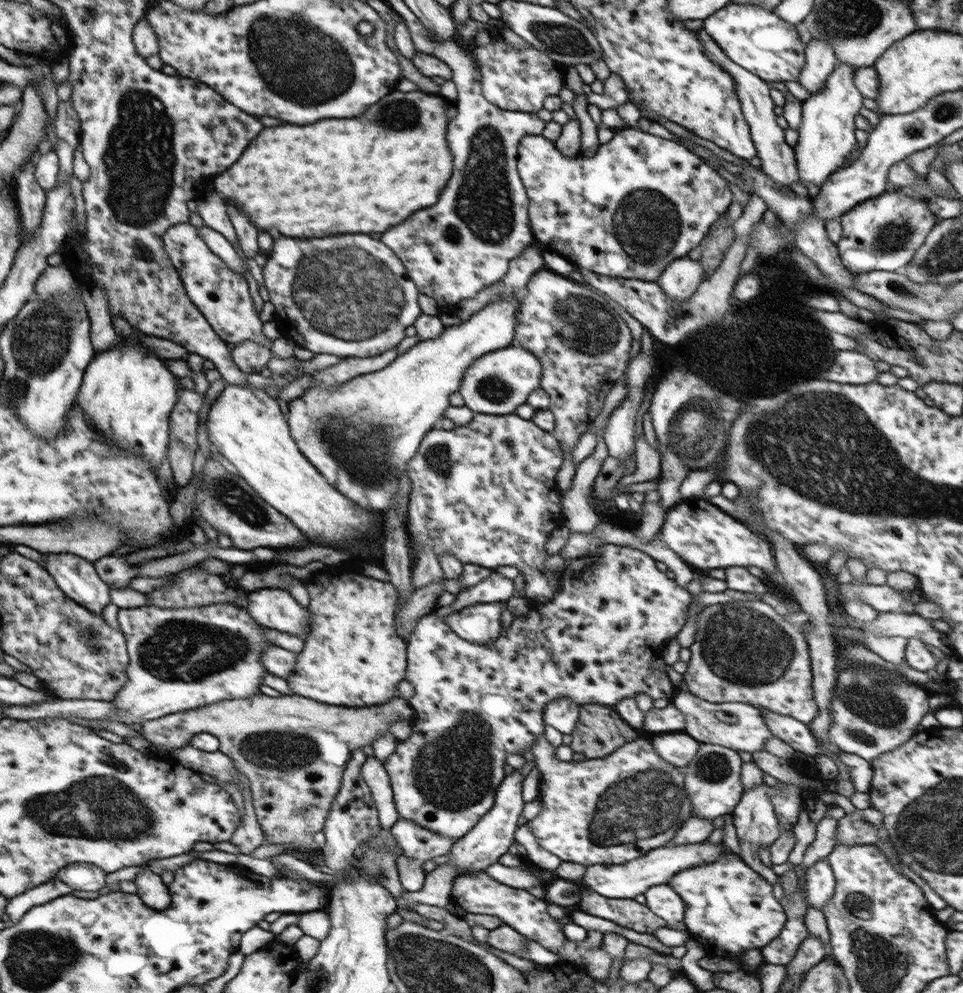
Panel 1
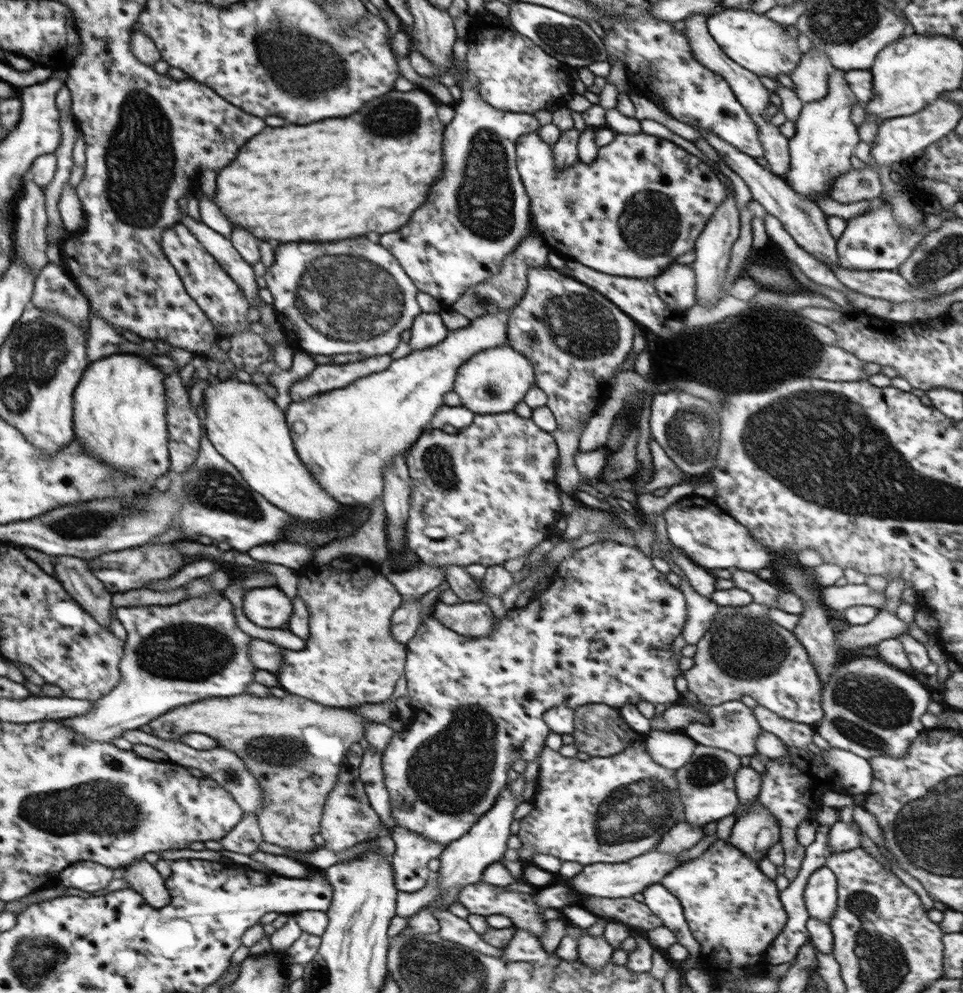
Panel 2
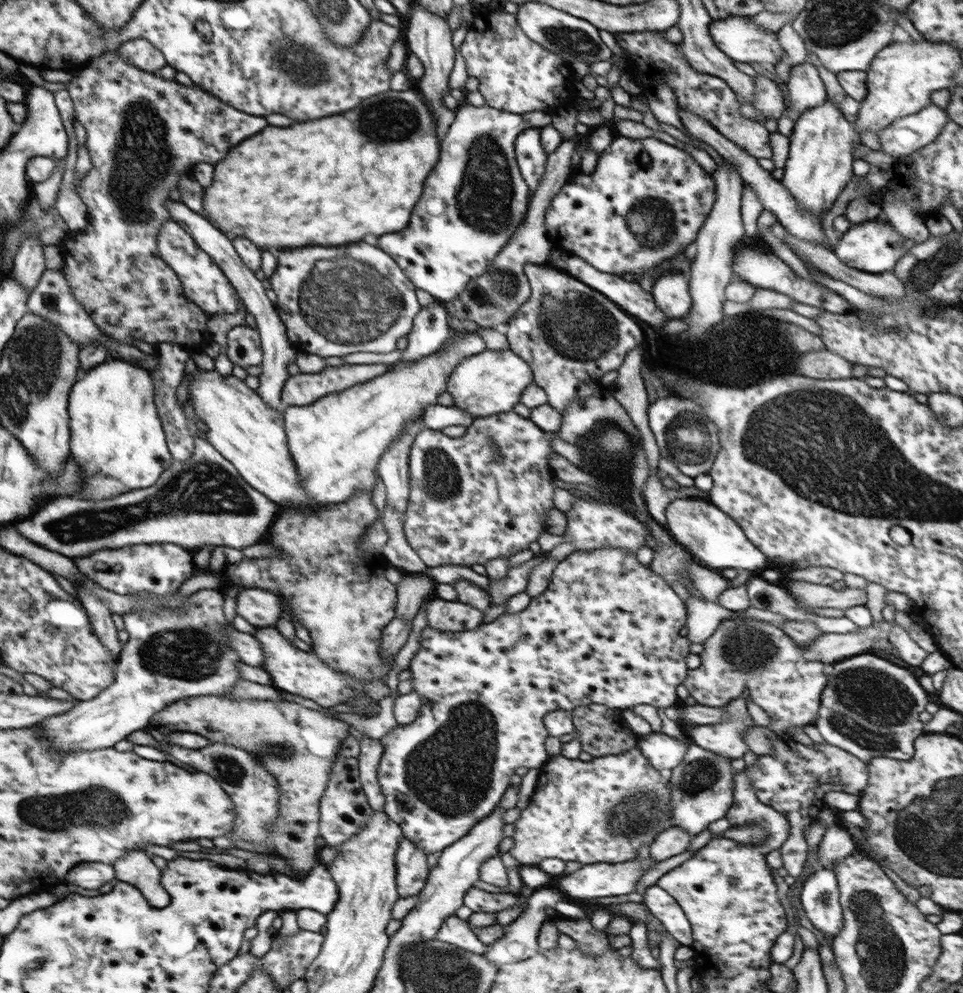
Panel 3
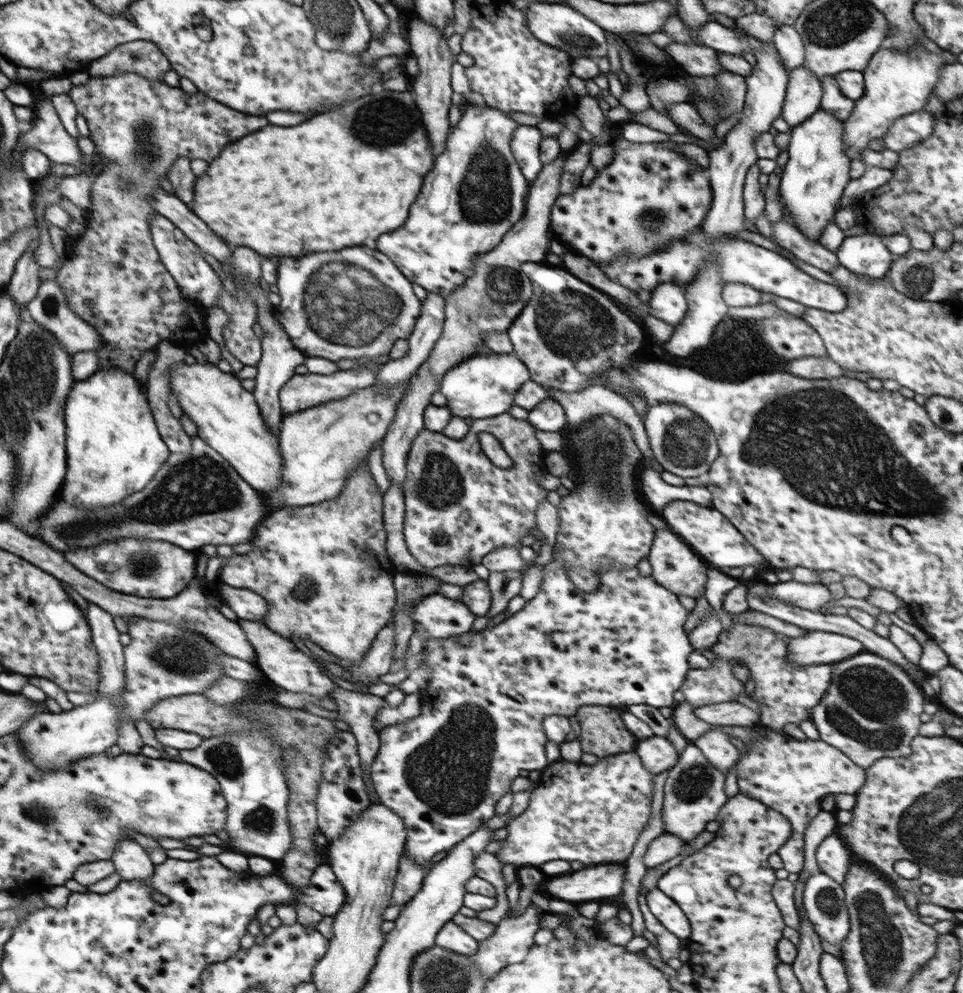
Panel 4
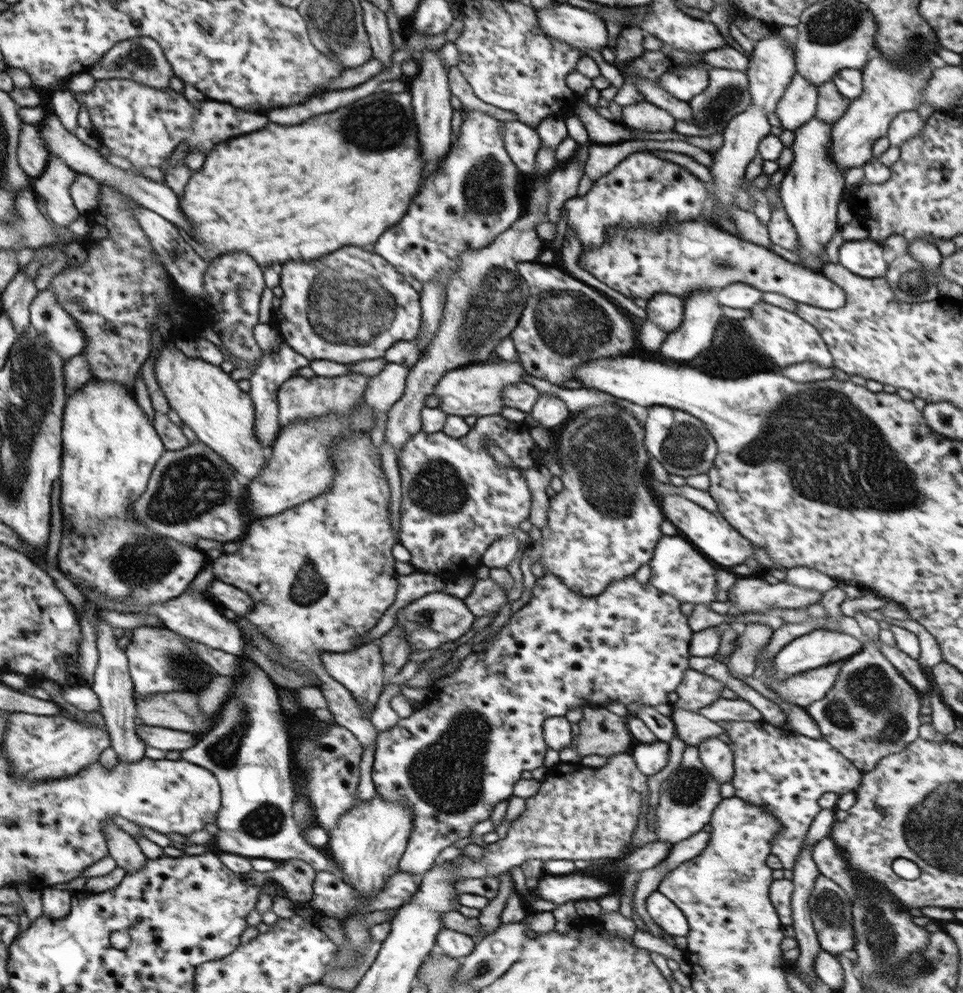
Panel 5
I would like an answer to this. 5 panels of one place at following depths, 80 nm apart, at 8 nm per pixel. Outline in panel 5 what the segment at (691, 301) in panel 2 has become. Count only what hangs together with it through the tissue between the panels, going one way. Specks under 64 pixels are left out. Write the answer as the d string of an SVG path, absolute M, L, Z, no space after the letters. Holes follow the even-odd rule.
M663 292L648 300L645 311L646 319L657 324L666 332L674 332L683 321L684 298Z

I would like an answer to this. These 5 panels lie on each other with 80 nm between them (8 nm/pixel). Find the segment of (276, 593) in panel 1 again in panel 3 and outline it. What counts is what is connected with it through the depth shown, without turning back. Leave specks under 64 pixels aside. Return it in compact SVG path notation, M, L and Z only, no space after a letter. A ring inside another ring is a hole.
M245 588L238 592L236 611L254 627L274 627L284 603L268 590Z

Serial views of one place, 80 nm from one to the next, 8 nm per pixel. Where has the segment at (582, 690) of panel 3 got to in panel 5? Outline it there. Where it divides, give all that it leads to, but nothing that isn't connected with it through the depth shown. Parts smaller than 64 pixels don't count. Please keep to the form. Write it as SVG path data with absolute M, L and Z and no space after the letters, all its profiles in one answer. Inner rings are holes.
M545 572L542 578L538 578L536 580L536 584L534 588L532 588L532 599L528 604L526 604L523 608L520 608L518 612L516 612L512 618L508 621L508 625L502 626L499 632L492 638L491 642L485 644L483 646L484 650L482 652L471 652L468 654L462 661L460 661L460 665L456 668L456 671L447 674L445 671L442 671L442 675L437 681L434 681L432 686L429 686L430 690L435 694L435 698L432 698L432 701L428 704L424 704L422 708L418 709L414 712L409 718L400 719L397 724L388 731L382 731L377 735L377 745L375 750L375 757L373 762L372 775L373 783L375 786L375 790L378 791L384 799L390 799L391 801L400 801L410 805L412 810L414 811L414 828L413 832L411 832L408 845L404 855L400 857L399 865L397 868L397 872L405 872L406 874L424 874L426 871L429 871L433 865L440 861L440 857L438 856L442 850L446 847L454 846L456 840L470 836L472 833L472 827L478 822L482 822L483 820L489 820L490 814L492 814L492 810L494 810L494 806L498 804L498 802L502 802L502 800L507 800L513 796L512 788L514 788L514 784L520 780L522 776L522 772L524 770L536 770L536 768L540 768L540 766L544 766L544 755L546 754L546 750L548 750L548 745L544 742L543 737L543 724L544 722L551 717L565 717L567 712L571 709L575 708L583 708L584 706L590 707L590 704L598 704L602 705L604 702L620 702L620 704L627 706L628 704L632 704L634 702L640 702L640 704L644 704L650 707L656 707L658 704L667 704L670 707L670 702L667 698L670 692L674 692L677 689L677 686L682 682L682 677L684 671L689 668L689 658L690 658L690 642L692 641L692 630L690 630L690 626L688 626L687 617L682 614L680 610L681 603L676 600L676 598L662 593L658 589L654 589L654 586L650 585L650 582L646 583L646 585L640 584L640 582L636 581L634 576L628 576L620 581L616 581L609 585L604 589L604 592L596 597L586 597L580 595L578 593L574 593L574 590L567 588L562 583L562 580L558 579L558 577L552 575L552 572Z

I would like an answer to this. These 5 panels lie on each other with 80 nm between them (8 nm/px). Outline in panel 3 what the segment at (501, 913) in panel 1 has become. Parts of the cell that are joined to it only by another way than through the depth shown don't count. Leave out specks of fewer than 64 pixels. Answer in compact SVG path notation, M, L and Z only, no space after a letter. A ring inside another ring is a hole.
M470 887L470 890L466 892L463 898L463 904L468 906L468 908L471 908L473 912L500 912L501 910L506 910L506 908L510 908L514 906L515 904L518 905L518 901L527 901L520 899L520 894L518 895L512 895L510 892L502 892L502 893L490 893L486 892L481 889L477 889L476 887Z

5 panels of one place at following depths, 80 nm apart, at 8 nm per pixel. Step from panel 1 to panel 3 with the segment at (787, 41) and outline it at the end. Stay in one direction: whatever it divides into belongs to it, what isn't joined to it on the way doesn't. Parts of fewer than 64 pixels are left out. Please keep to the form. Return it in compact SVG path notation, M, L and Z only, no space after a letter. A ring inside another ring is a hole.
M724 14L722 19L713 20L709 24L709 33L715 45L732 60L738 62L758 62L762 66L773 70L777 62L784 56L783 48L780 46L777 32L770 32L757 26L749 16L734 16Z

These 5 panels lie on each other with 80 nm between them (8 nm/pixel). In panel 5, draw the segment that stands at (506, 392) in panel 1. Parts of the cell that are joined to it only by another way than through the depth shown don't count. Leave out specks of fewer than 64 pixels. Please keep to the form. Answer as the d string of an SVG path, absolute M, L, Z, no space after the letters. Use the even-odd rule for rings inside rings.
M501 360L499 362L475 362L464 367L446 371L442 378L435 384L433 394L438 398L437 406L446 414L454 416L476 416L498 415L503 405L503 390L506 385L523 381L526 372L522 364Z

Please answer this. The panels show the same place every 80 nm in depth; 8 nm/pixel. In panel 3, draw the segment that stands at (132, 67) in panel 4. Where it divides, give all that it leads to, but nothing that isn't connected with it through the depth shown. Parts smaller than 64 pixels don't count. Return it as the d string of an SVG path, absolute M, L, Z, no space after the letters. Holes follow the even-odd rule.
M133 38L123 42L118 49L125 60L146 72L157 74L167 65L163 52L144 38Z

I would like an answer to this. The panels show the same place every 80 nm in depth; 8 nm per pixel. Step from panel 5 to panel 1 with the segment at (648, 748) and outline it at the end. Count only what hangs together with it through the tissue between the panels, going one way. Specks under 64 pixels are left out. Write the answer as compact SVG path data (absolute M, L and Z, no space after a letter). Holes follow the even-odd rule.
M686 732L648 734L647 737L662 760L679 768L696 756L701 745Z

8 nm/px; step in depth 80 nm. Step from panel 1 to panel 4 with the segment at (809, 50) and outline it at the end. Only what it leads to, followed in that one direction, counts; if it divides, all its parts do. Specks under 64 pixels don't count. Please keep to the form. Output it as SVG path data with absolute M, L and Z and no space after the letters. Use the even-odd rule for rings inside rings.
M805 66L792 69L789 72L781 118L791 128L799 126L820 109L822 96L821 79Z

